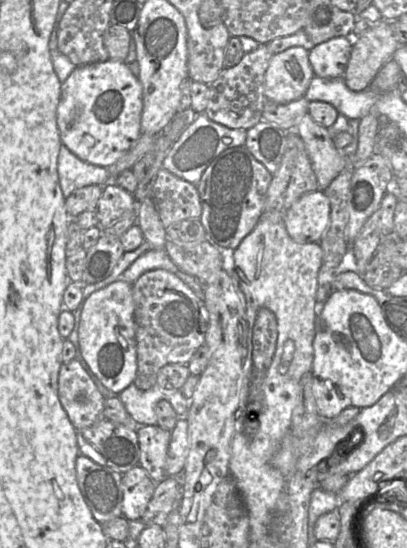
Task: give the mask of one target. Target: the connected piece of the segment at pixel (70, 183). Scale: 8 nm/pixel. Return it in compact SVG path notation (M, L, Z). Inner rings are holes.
M63 144L58 154L57 172L64 199L76 189L89 185L105 186L111 181L107 168L79 159Z

